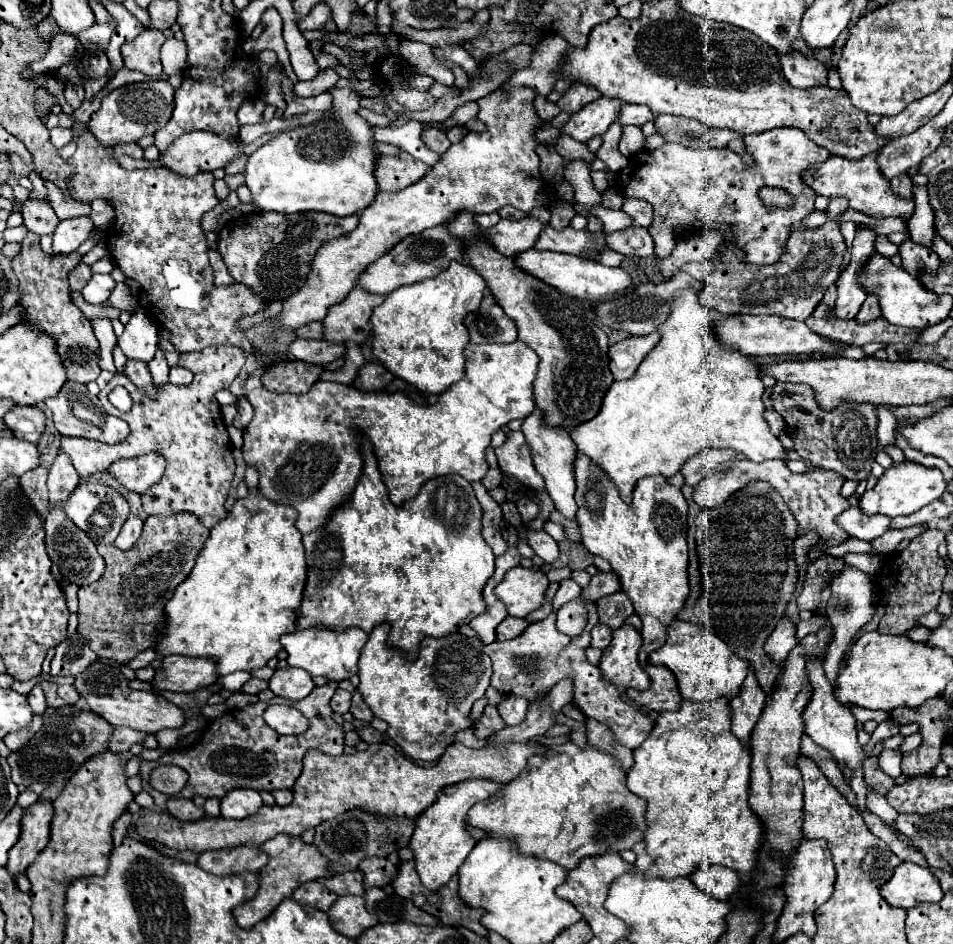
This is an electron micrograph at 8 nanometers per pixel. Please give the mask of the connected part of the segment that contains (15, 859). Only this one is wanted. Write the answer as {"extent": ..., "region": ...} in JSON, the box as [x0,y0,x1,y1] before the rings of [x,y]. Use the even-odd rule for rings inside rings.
{"extent":[6,802,54,880],"region":[[[52,802],[32,804],[22,818],[22,834],[16,846],[10,850],[6,870],[16,880],[18,874],[24,874],[26,868],[36,860],[50,840],[50,822],[54,816]]]}

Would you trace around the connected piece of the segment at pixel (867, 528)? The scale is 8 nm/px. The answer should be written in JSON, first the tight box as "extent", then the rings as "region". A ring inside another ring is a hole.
{"extent":[836,508,890,542],"region":[[[848,508],[840,514],[840,518],[836,518],[836,524],[840,524],[840,528],[850,538],[868,540],[868,542],[882,536],[888,530],[888,522],[890,518],[884,518],[880,514],[864,516],[858,508]]]}

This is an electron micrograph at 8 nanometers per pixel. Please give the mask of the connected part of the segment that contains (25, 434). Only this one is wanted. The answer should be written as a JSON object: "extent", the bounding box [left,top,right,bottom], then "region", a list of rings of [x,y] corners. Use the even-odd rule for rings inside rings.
{"extent":[4,406,46,444],"region":[[[16,406],[4,416],[4,422],[10,426],[16,438],[34,444],[46,430],[46,416],[36,406]]]}

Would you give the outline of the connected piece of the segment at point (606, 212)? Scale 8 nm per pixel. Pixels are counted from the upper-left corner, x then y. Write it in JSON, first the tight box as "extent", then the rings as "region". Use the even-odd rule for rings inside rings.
{"extent":[592,206,632,234],"region":[[[594,206],[592,214],[598,216],[604,222],[604,232],[606,234],[632,226],[632,218],[628,214],[624,214],[622,210],[610,210],[610,208],[602,208],[602,206]]]}

